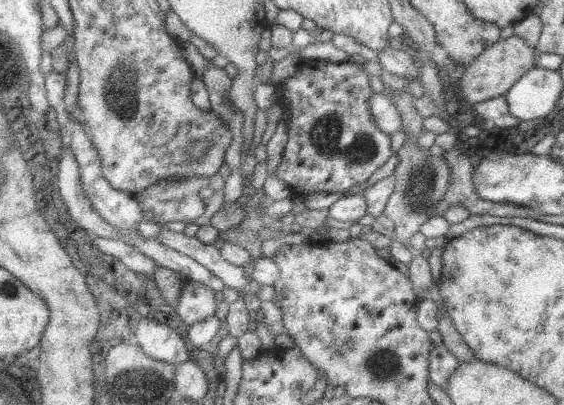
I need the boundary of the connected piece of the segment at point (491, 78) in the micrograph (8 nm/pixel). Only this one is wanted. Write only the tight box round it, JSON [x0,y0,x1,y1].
[458,35,536,105]

